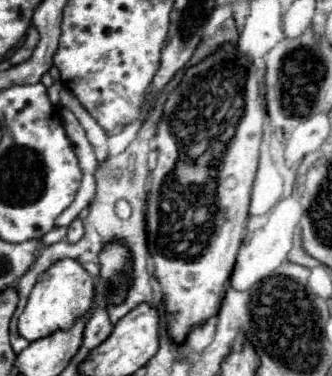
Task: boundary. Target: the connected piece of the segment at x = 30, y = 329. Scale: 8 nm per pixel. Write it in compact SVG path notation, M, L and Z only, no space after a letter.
M70 258L58 260L54 266L50 266L50 270L46 270L46 274L42 274L42 278L32 288L28 304L18 318L18 332L28 342L34 342L44 336L50 336L56 330L70 330L78 318L88 314L92 304L94 284L90 274Z

